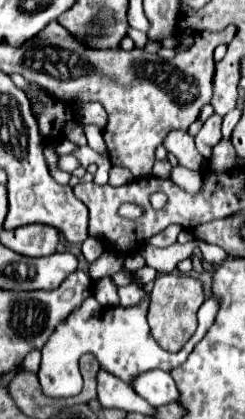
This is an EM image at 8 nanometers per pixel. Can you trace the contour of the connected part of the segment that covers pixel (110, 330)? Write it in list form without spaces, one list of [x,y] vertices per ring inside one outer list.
[[[146,295],[140,303],[136,303],[132,307],[122,307],[122,305],[104,307],[94,297],[86,299],[86,303],[82,303],[82,307],[78,311],[74,311],[74,315],[70,315],[70,319],[66,319],[66,323],[62,323],[62,327],[58,327],[54,331],[54,335],[42,347],[42,363],[38,369],[38,381],[40,381],[42,393],[52,399],[66,399],[66,397],[78,395],[82,391],[82,375],[78,371],[78,359],[84,353],[94,353],[101,368],[114,373],[116,377],[122,377],[126,383],[130,383],[136,375],[146,373],[150,369],[170,371],[186,361],[186,357],[192,353],[194,345],[212,327],[214,319],[218,315],[218,309],[220,309],[220,301],[214,295],[210,295],[198,311],[196,333],[190,337],[190,341],[178,353],[168,353],[154,341],[154,337],[150,333],[150,325],[146,319],[148,305],[150,305],[150,295]]]

